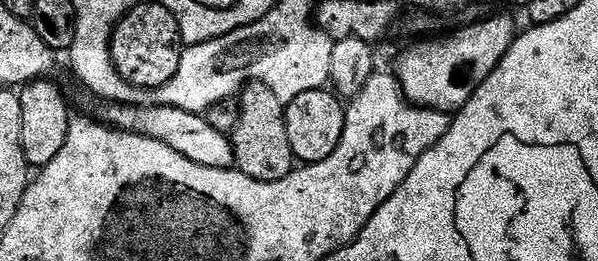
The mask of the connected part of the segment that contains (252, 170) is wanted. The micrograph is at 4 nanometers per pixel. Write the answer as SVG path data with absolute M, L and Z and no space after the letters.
M260 81L243 86L239 102L239 118L230 133L235 152L234 168L258 181L280 181L296 168L293 147L289 147L289 131L285 131L285 105Z

